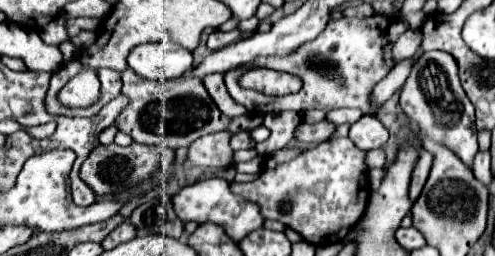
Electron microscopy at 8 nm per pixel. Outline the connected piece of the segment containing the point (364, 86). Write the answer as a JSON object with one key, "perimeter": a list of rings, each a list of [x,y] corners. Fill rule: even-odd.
{"perimeter":[[[382,16],[330,20],[326,30],[316,40],[302,44],[302,48],[298,48],[290,56],[260,58],[248,66],[226,72],[224,74],[226,88],[228,88],[230,96],[252,114],[256,114],[256,112],[276,114],[276,112],[284,112],[284,110],[304,112],[304,110],[312,110],[312,108],[320,108],[320,110],[328,112],[332,108],[342,108],[342,106],[362,108],[366,114],[376,114],[376,110],[372,110],[368,104],[368,96],[370,96],[374,84],[380,82],[388,74],[388,70],[394,66],[394,60],[390,56],[392,42],[388,36],[390,24],[392,24],[392,20],[382,18]],[[250,68],[272,68],[272,70],[290,72],[290,74],[300,76],[304,86],[300,92],[288,94],[288,96],[266,96],[262,92],[238,86],[240,76],[244,72],[248,72]]]}

